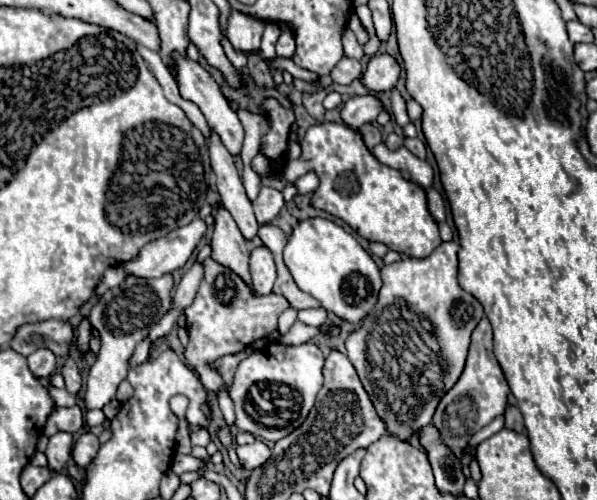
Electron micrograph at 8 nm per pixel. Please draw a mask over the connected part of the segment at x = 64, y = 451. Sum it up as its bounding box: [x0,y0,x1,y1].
[46,432,74,472]

